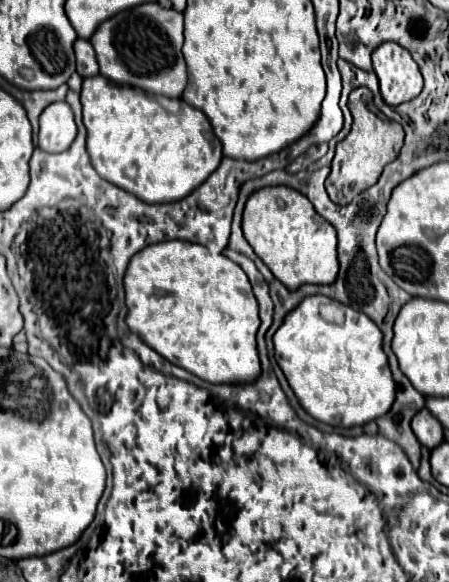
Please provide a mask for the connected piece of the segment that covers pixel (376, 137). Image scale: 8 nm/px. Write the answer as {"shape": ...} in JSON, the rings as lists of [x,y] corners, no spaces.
{"shape":[[[365,86],[355,88],[351,92],[349,110],[353,114],[353,126],[351,126],[351,132],[347,134],[347,138],[337,144],[337,152],[331,162],[331,174],[325,180],[329,198],[341,206],[349,204],[357,194],[371,188],[379,180],[383,168],[397,158],[397,154],[403,146],[403,138],[405,138],[403,126],[393,120],[381,120],[377,114],[373,114],[369,110],[371,100],[373,100],[373,94]]]}

